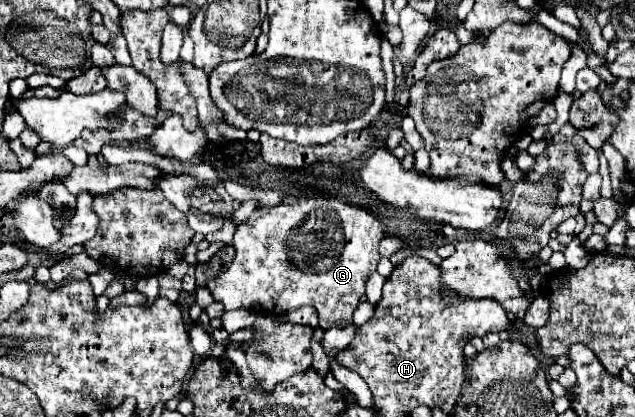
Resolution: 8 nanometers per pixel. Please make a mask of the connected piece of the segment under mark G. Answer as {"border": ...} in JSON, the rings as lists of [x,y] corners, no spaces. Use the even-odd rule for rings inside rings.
{"border":[[[288,198],[284,200],[280,206],[274,206],[274,208],[260,208],[256,210],[250,220],[242,226],[238,226],[236,234],[234,234],[234,248],[236,248],[236,256],[232,260],[232,264],[228,266],[228,270],[224,274],[220,274],[216,280],[208,282],[208,288],[212,292],[212,296],[216,298],[216,302],[220,302],[224,306],[224,312],[228,310],[240,310],[240,308],[246,308],[246,310],[254,310],[254,312],[266,312],[266,314],[286,314],[290,310],[296,310],[296,308],[302,308],[302,306],[314,306],[318,316],[320,316],[320,326],[322,330],[328,330],[330,326],[350,326],[352,324],[352,314],[356,310],[356,306],[360,304],[360,298],[364,294],[364,286],[366,286],[366,280],[368,276],[376,270],[376,264],[380,260],[380,254],[378,254],[378,244],[380,240],[384,238],[384,232],[382,232],[382,224],[376,220],[376,216],[356,204],[348,204],[348,202],[342,202],[338,198]]]}

